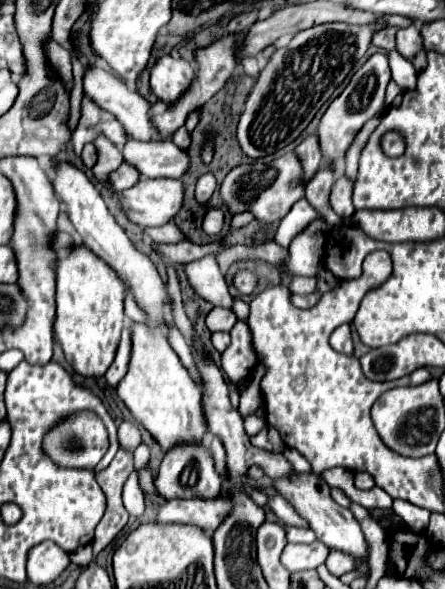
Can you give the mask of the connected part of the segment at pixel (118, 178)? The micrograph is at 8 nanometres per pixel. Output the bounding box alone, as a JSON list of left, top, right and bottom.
[109,163,139,193]

